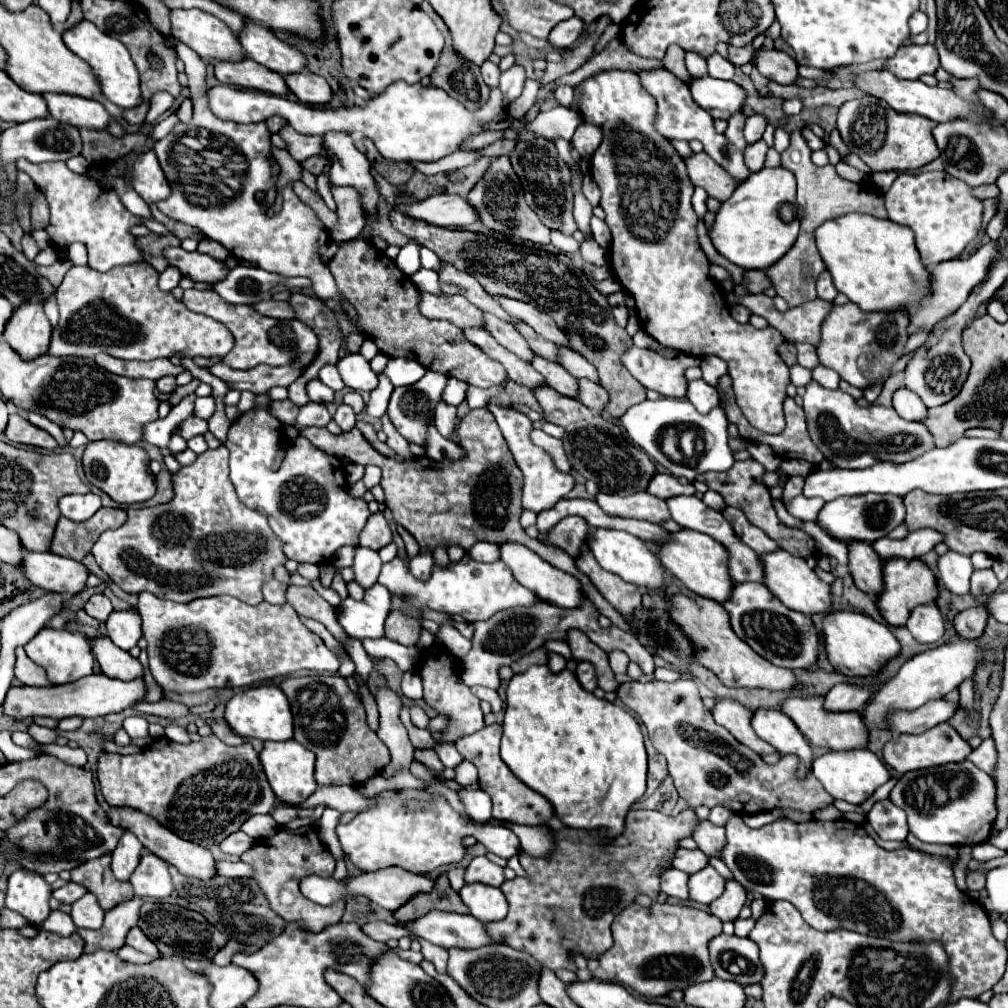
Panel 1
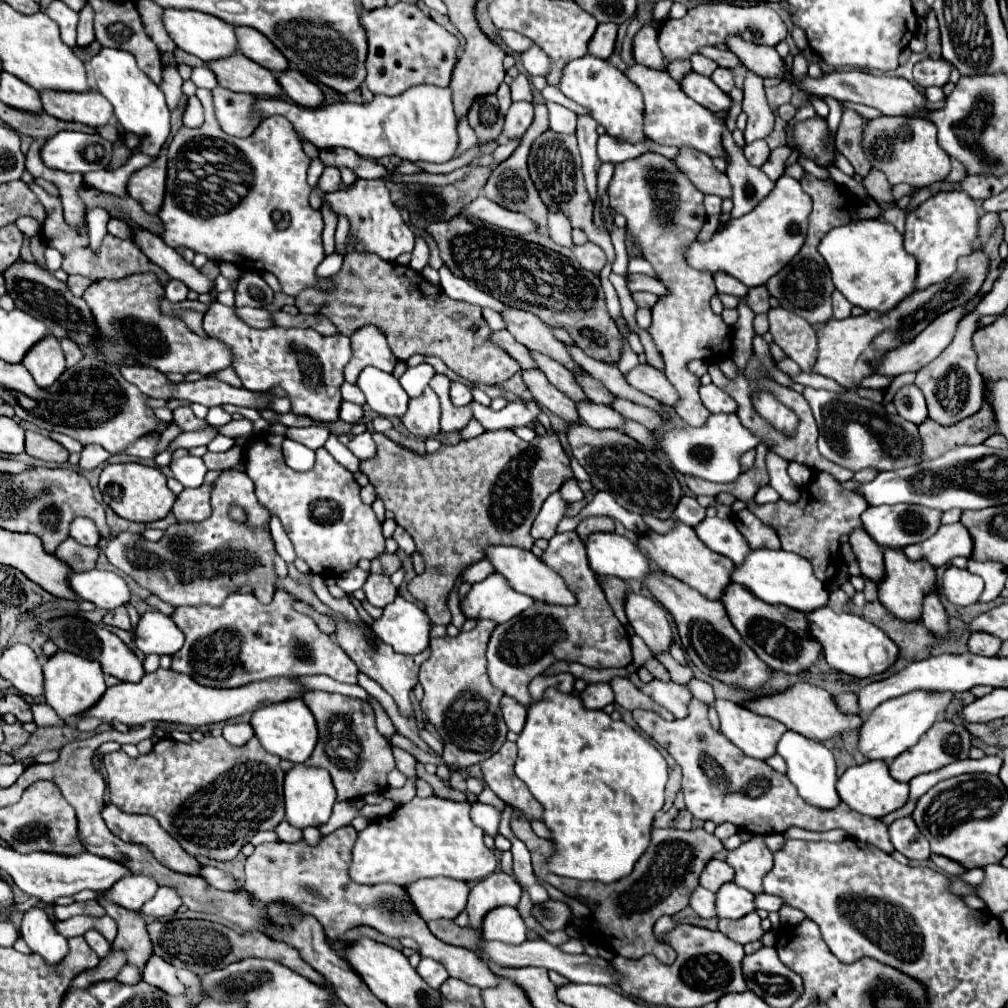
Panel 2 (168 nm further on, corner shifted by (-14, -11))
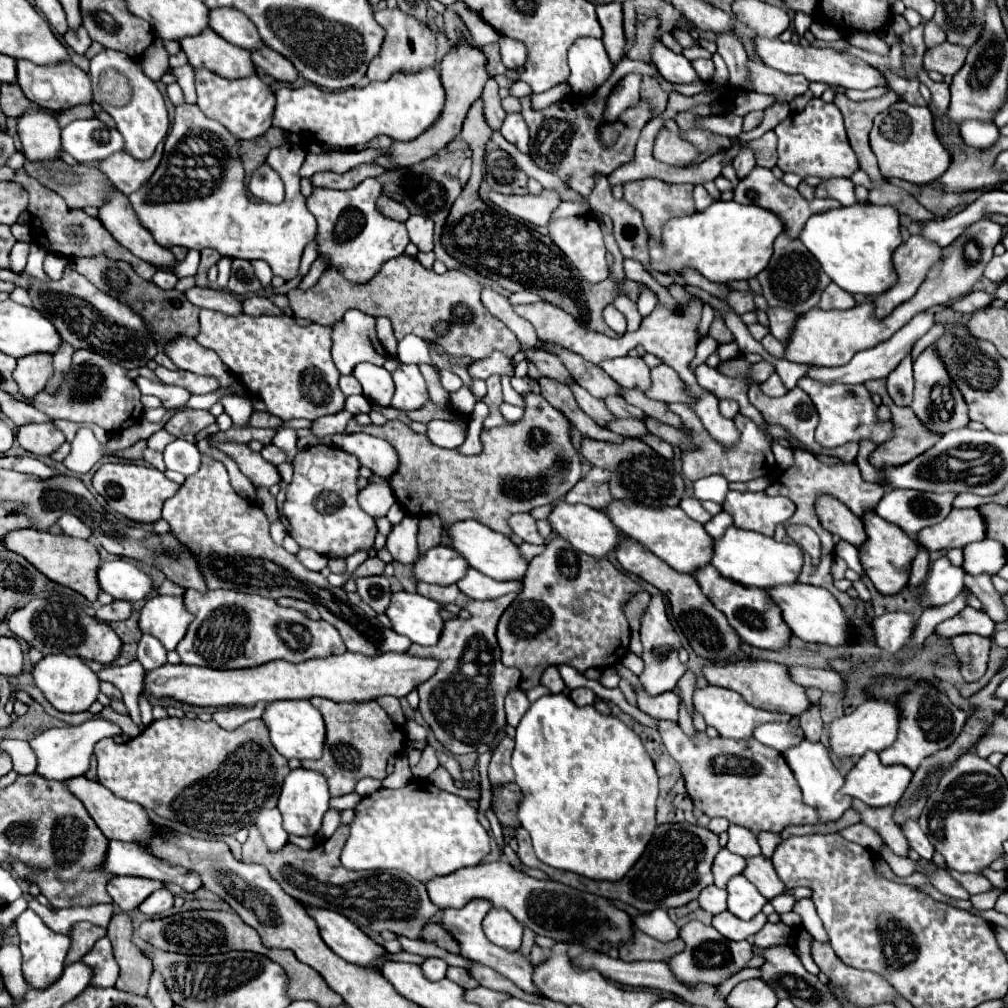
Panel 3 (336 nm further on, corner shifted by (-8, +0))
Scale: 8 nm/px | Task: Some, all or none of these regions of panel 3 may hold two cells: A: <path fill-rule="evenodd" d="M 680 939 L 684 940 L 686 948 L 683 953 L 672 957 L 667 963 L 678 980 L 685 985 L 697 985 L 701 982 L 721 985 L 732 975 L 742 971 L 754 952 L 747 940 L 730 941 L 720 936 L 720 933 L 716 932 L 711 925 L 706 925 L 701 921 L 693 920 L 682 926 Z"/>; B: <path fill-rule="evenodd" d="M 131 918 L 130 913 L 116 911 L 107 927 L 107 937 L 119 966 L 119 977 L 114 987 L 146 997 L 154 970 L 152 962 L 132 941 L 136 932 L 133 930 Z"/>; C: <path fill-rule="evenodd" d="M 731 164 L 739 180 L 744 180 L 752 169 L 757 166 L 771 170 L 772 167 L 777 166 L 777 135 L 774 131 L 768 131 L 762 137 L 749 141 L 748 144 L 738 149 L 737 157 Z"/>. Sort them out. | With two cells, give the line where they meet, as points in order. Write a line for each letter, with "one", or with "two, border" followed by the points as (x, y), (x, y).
A: one
B: one
C: two, border (742, 146), (752, 152), (756, 166)

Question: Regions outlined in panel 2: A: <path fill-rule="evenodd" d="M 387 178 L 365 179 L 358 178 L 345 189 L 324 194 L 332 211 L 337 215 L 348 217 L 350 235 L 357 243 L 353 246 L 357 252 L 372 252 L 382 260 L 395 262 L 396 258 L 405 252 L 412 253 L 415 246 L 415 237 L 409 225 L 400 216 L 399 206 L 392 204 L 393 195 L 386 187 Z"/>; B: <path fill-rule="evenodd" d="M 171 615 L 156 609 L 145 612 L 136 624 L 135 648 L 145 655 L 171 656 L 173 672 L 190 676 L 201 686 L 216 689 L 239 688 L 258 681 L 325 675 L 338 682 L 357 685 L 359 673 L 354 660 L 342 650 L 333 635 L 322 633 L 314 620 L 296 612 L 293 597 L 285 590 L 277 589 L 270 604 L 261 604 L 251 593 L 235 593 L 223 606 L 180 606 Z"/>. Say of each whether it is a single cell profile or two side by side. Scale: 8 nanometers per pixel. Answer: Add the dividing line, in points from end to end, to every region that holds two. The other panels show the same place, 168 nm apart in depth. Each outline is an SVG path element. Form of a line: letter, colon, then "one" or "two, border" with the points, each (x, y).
A: one
B: two, border (170, 615), (169, 617), (172, 622), (181, 631), (184, 638), (183, 644), (171, 656)

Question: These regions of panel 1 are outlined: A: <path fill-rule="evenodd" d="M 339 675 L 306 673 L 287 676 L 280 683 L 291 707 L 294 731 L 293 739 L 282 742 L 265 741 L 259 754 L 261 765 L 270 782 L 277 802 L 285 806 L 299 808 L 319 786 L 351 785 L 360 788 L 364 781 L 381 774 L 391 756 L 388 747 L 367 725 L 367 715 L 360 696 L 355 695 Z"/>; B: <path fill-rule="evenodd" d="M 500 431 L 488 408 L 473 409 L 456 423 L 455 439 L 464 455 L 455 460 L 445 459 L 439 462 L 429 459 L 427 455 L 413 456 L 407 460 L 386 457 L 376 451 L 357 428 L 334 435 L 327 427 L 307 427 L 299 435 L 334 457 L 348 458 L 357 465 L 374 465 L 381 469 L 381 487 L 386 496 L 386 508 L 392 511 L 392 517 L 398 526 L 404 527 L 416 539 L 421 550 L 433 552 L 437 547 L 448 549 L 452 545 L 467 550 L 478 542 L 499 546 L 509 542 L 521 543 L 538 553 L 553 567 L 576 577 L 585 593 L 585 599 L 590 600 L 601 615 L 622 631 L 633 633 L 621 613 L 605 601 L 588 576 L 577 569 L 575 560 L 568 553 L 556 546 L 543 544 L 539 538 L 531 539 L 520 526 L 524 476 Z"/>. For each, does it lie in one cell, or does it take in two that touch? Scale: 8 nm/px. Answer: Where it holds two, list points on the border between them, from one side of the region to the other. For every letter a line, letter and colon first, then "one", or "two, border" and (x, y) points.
A: two, border (293, 739), (303, 744), (314, 755), (314, 778), (318, 786)
B: one

